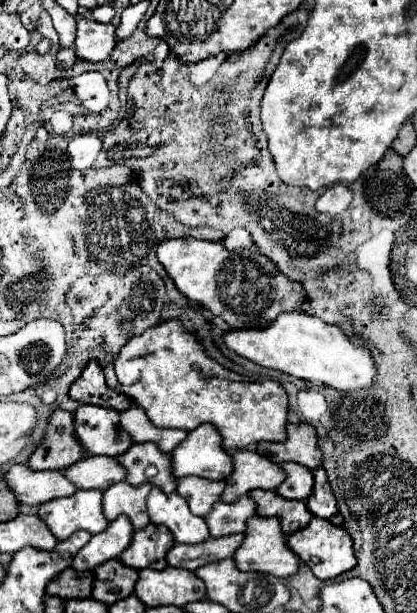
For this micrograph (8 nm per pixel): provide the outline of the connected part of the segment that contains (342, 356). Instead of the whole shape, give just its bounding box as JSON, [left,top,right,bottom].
[224,311,374,391]

